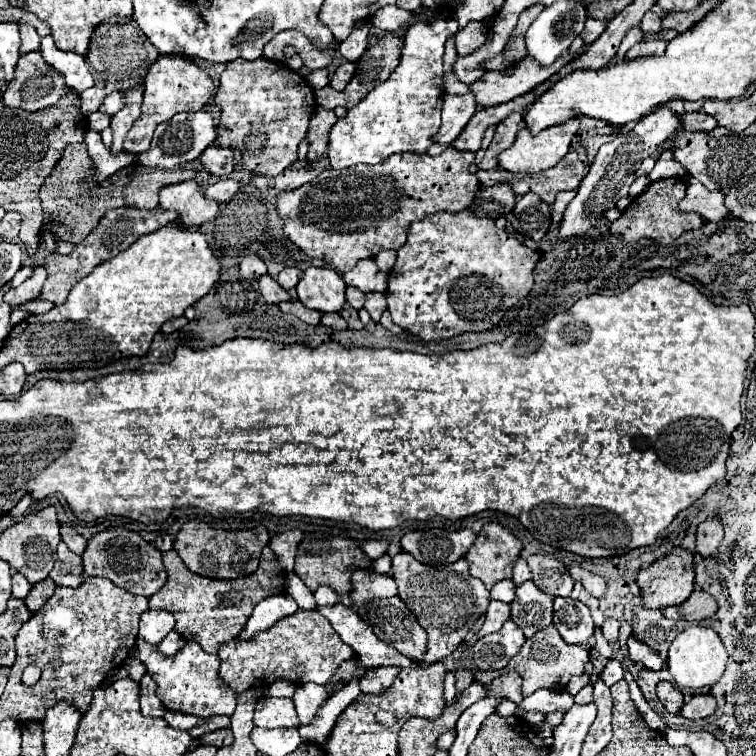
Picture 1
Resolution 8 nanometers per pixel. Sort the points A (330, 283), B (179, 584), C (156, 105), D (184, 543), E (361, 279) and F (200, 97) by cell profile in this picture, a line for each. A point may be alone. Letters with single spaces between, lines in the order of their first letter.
A
B
C F
D
E

